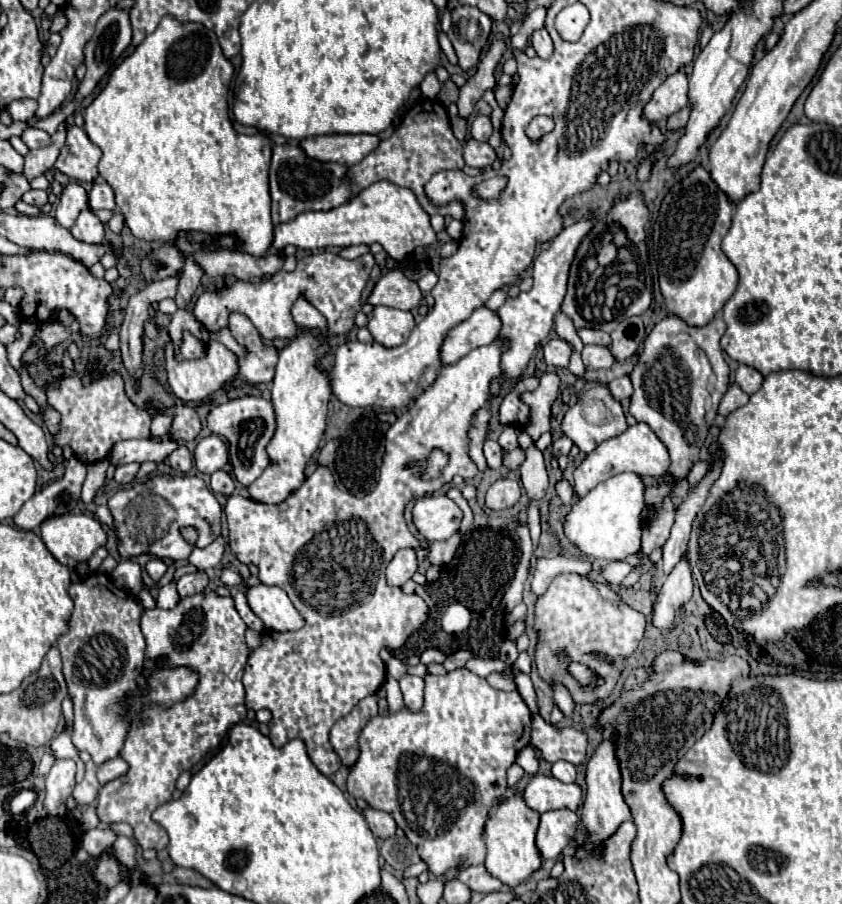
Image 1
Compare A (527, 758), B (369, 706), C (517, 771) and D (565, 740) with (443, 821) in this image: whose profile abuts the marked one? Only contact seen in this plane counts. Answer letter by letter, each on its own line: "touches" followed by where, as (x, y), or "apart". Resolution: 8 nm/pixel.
A: touches (520, 751)
B: touches (357, 739)
C: touches (505, 775)
D: touches (531, 728)

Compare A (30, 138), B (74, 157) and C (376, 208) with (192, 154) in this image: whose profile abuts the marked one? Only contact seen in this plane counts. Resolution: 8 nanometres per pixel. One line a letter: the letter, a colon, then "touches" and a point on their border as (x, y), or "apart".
A: apart
B: touches (96, 146)
C: touches (272, 238)

